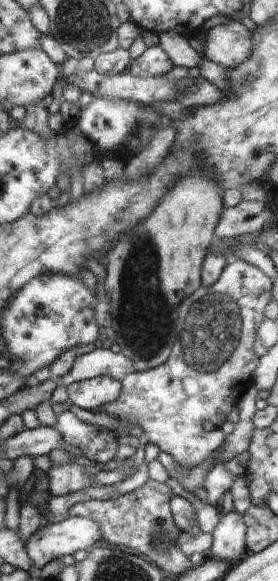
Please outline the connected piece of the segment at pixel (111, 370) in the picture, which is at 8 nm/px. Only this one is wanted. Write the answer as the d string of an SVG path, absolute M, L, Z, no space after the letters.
M95 348L76 358L68 376L74 381L107 377L121 383L131 372L131 360L127 356L111 352L109 348Z

